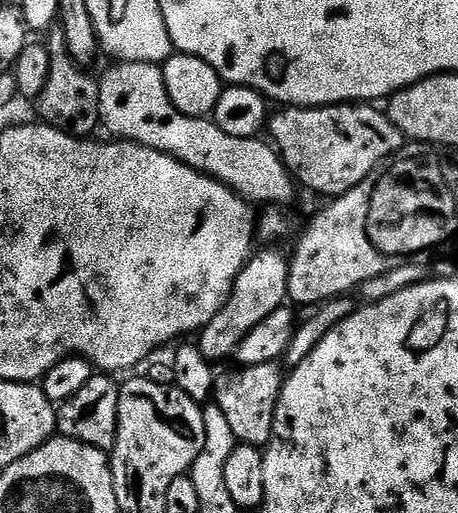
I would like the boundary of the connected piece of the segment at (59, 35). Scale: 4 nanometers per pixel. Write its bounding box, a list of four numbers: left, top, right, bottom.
[34,31,100,137]

